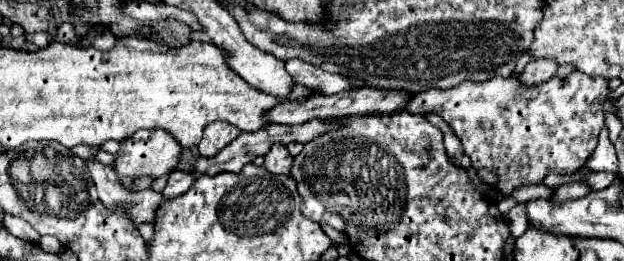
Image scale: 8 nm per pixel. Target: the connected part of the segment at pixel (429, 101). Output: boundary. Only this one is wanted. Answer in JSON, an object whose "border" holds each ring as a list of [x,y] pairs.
{"border":[[[580,71],[566,79],[552,77],[534,89],[524,89],[518,77],[494,77],[484,85],[464,81],[456,89],[414,93],[398,111],[440,115],[462,141],[480,181],[508,197],[520,185],[538,185],[550,173],[576,173],[586,165],[604,127],[602,101],[608,93],[602,77],[588,77]]]}

